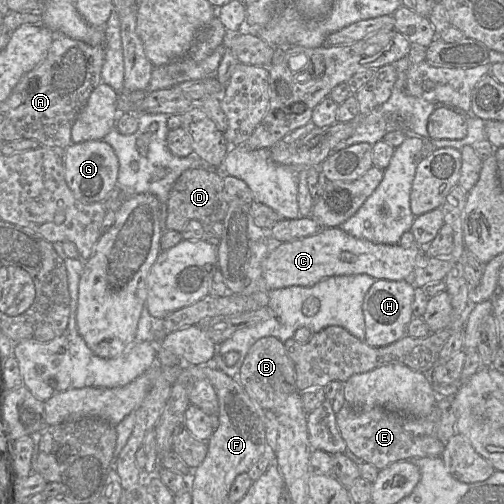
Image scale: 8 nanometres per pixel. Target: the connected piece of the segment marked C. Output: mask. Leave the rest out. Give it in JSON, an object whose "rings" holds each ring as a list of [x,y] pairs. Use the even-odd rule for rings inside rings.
{"rings":[[[341,227],[323,228],[314,235],[301,239],[275,243],[264,261],[263,276],[265,290],[285,288],[289,286],[309,287],[321,280],[340,275],[367,274],[376,280],[410,280],[415,268],[418,266],[420,254],[424,254],[425,247],[413,245],[410,248],[403,248],[399,244],[374,243],[366,239],[358,239]]]}

